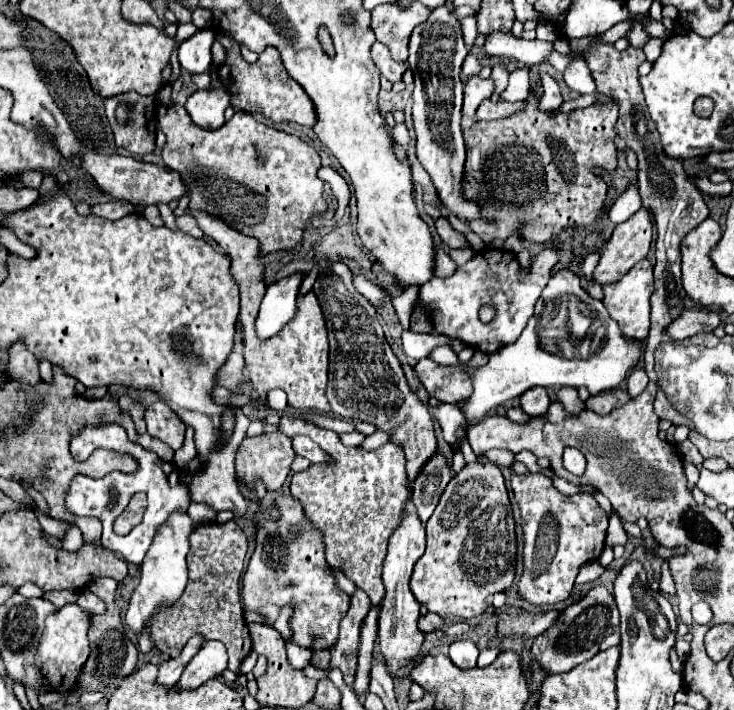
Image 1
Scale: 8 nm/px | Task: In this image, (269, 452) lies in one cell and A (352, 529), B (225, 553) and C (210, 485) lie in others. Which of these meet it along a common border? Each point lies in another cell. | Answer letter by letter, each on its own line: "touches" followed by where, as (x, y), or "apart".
A: touches (283, 433)
B: apart
C: touches (235, 456)

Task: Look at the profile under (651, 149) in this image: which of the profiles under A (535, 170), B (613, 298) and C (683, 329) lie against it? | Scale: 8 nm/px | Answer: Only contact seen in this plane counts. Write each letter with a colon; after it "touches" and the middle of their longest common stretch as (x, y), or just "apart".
A: touches (616, 119)
B: touches (650, 297)
C: touches (669, 324)

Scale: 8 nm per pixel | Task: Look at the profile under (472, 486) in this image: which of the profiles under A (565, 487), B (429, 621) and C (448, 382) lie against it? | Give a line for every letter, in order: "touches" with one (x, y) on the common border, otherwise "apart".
A: apart
B: touches (438, 614)
C: apart

